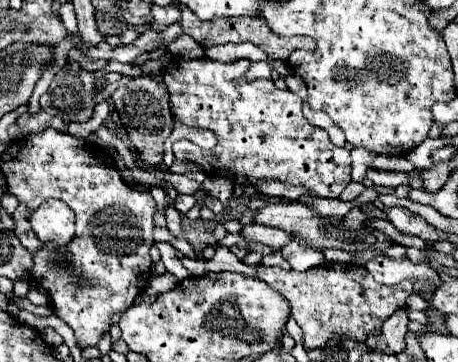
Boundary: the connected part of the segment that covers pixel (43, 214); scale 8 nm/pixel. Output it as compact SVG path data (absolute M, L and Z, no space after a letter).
M61 200L43 202L29 222L41 242L69 244L69 240L73 240L75 212Z

